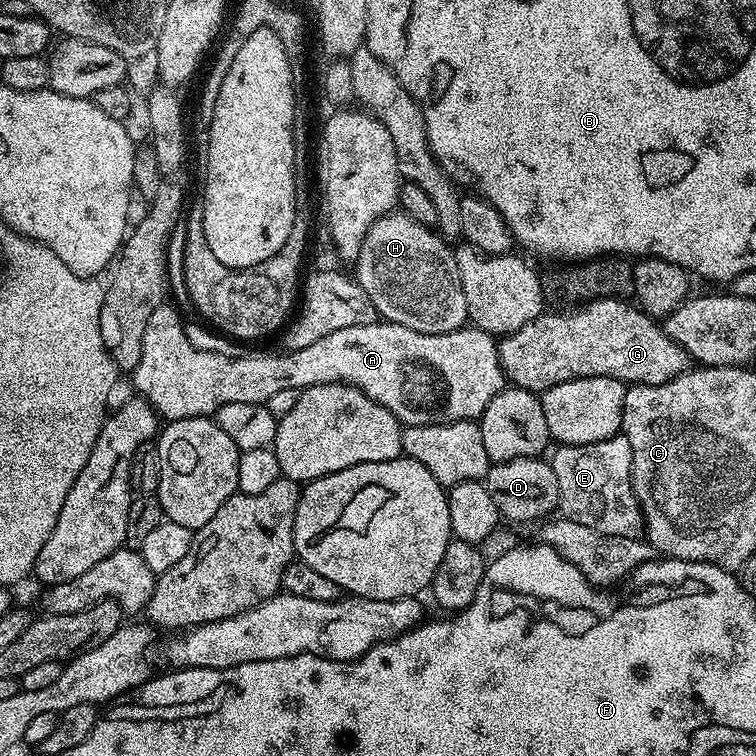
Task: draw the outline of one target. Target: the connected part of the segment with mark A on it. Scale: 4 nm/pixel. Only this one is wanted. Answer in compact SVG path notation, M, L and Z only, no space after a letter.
M163 302L154 310L153 314L150 315L150 322L146 323L146 332L142 337L141 358L138 359L136 368L130 372L133 386L140 391L137 393L147 400L156 409L157 416L165 421L194 418L195 416L211 417L226 402L267 404L268 399L278 390L294 390L295 388L303 390L315 384L349 384L358 390L362 390L370 398L374 398L374 402L386 406L386 410L390 410L390 414L397 416L401 425L449 424L459 420L479 421L480 416L486 410L486 406L490 406L492 399L506 387L506 377L503 366L500 365L497 341L489 332L483 332L482 329L475 326L465 326L454 330L450 334L422 334L410 330L410 326L377 322L375 324L363 324L362 326L346 326L346 330L334 330L334 334L326 334L326 338L314 342L314 346L305 346L303 350L294 350L293 352L287 350L279 350L280 352L252 352L249 356L227 356L224 352L207 352L204 348L195 348L192 345L191 338L184 333L184 324L180 319L182 319L181 313L171 303Z

